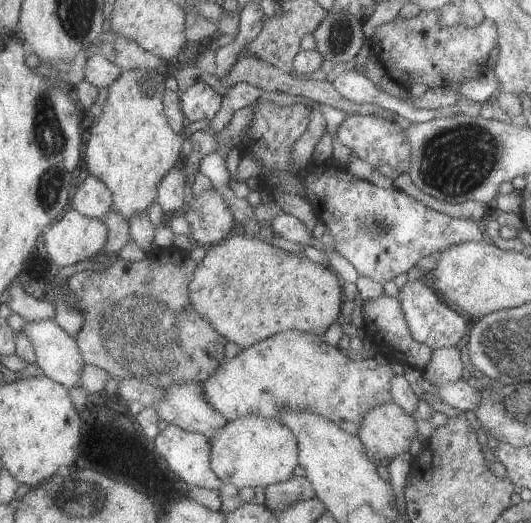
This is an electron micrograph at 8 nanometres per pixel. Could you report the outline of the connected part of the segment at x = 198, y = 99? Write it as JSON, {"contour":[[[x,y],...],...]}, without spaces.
{"contour":[[[198,80],[182,95],[182,103],[189,122],[215,118],[223,108],[223,102],[225,102],[223,97],[215,90],[215,87]]]}

